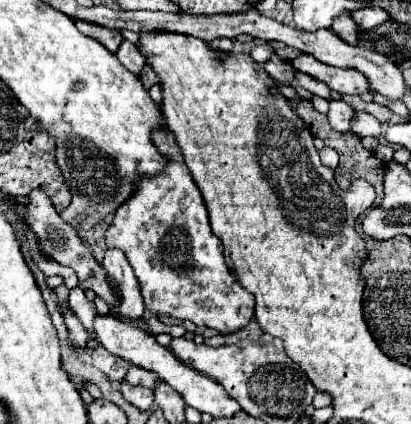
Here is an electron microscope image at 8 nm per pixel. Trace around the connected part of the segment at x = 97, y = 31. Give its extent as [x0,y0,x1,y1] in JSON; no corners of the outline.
[76,20,124,54]

